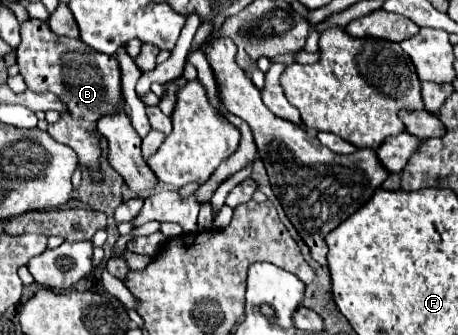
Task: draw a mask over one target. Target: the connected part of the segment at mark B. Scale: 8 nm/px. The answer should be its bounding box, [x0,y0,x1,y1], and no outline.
[16,19,124,181]

